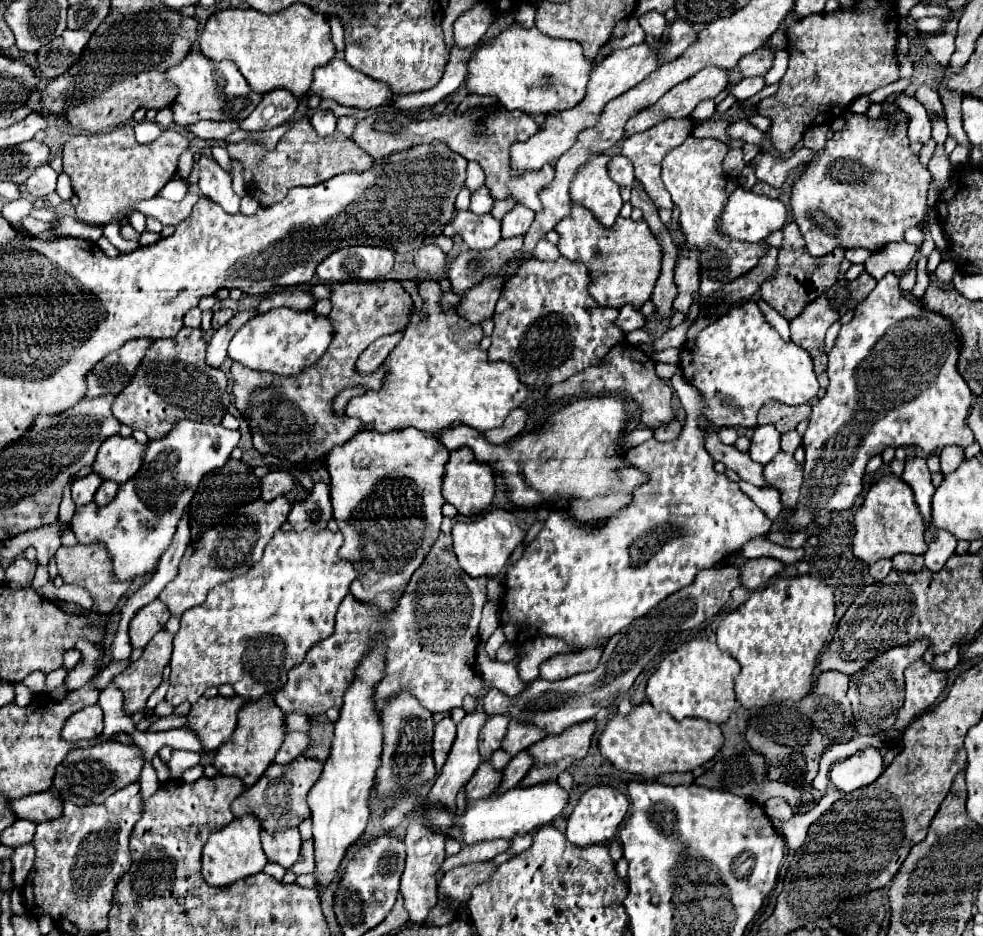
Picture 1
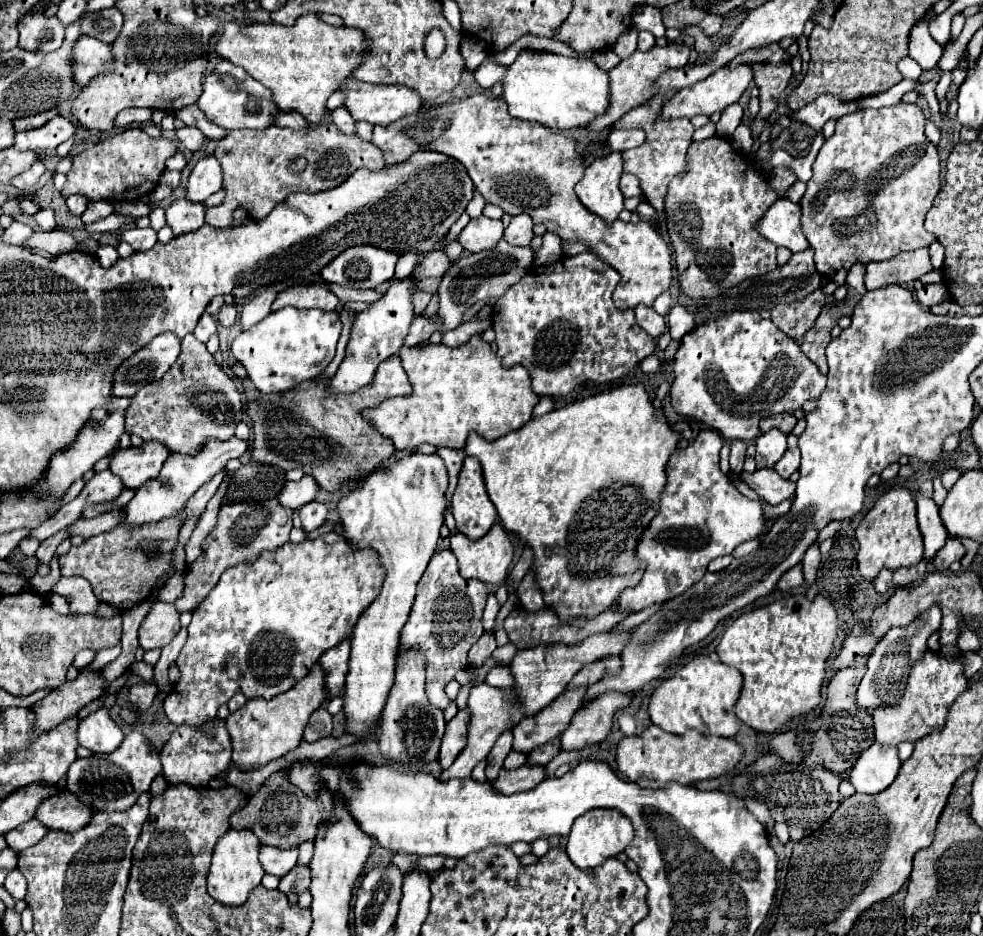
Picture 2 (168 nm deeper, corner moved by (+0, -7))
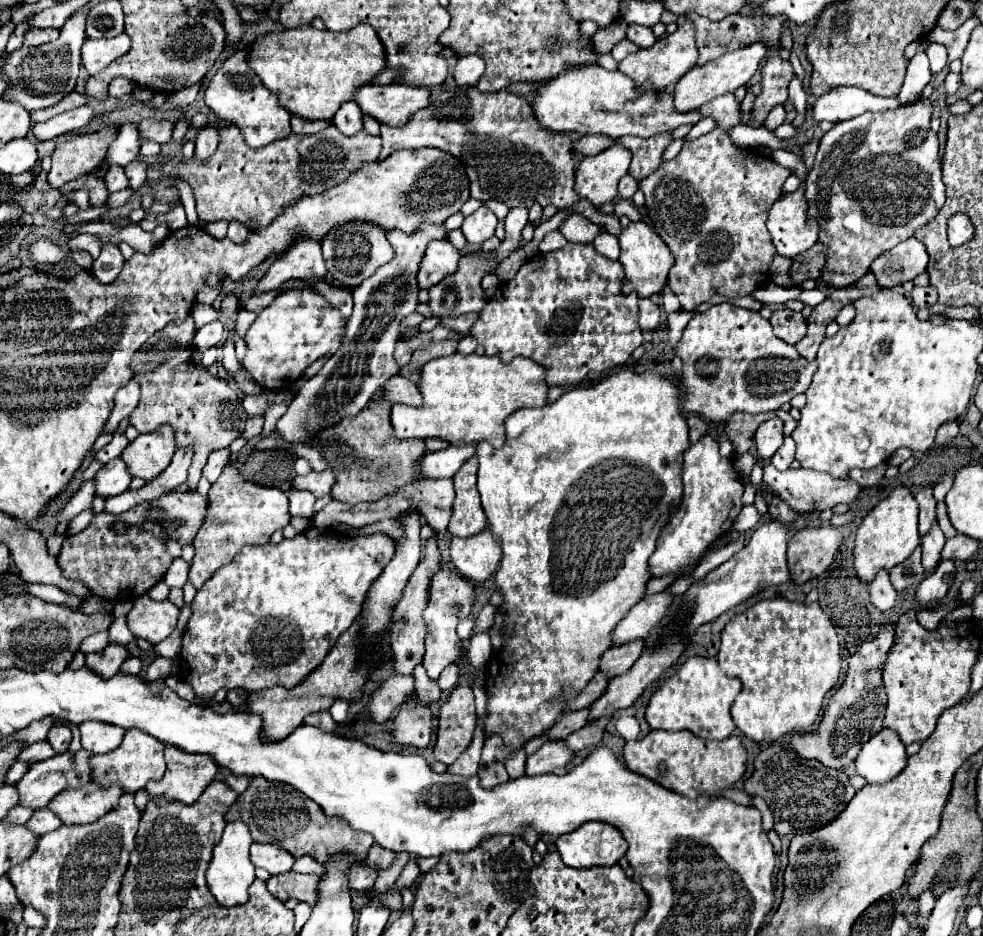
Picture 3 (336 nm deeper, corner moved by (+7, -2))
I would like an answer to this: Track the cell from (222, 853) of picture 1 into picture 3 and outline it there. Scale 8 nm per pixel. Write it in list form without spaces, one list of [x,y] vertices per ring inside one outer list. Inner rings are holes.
[[[235,820],[235,822],[227,822],[219,844],[213,848],[213,858],[207,866],[205,876],[207,876],[207,886],[209,886],[211,894],[215,896],[215,900],[221,906],[227,906],[227,908],[239,906],[239,904],[245,904],[249,898],[247,890],[249,890],[251,882],[255,880],[255,866],[249,860],[251,842],[253,842],[253,838],[249,834],[249,828],[241,820]]]

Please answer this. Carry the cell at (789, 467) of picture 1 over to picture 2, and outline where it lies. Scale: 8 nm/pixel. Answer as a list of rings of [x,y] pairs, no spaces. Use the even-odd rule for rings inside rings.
[[[790,447],[784,457],[774,465],[776,473],[780,477],[790,477],[794,471],[798,471],[798,465],[800,465],[800,449],[798,447]]]

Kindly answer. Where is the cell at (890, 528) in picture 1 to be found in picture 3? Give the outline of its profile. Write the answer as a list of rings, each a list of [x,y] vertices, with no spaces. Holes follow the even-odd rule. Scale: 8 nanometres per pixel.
[[[897,486],[887,498],[883,498],[861,522],[857,528],[855,548],[853,548],[853,568],[855,576],[863,582],[871,582],[875,574],[885,568],[905,562],[911,552],[919,546],[919,530],[917,530],[917,502],[907,486]]]

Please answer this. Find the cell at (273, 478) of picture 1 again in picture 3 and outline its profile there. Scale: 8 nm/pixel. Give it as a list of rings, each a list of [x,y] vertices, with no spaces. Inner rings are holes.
[[[331,470],[325,472],[309,472],[305,476],[297,476],[291,482],[291,490],[309,490],[315,498],[321,498],[331,492],[331,486],[335,482],[335,476]]]

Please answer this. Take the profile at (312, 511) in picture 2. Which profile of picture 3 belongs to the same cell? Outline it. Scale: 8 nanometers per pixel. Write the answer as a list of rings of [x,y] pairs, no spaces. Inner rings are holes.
[[[289,490],[289,512],[291,516],[301,516],[301,518],[313,518],[313,506],[315,506],[315,496],[311,492],[299,492],[299,490]]]

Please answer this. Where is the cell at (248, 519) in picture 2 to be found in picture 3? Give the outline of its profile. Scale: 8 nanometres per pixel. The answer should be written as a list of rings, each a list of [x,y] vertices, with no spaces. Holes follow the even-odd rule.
[[[227,464],[219,480],[209,490],[209,508],[201,530],[197,532],[195,558],[189,566],[189,582],[201,590],[201,586],[213,576],[213,572],[233,560],[233,556],[245,544],[265,544],[271,534],[279,528],[285,528],[291,520],[287,510],[287,494],[277,488],[263,488],[253,482],[247,482],[239,476],[235,464]]]

